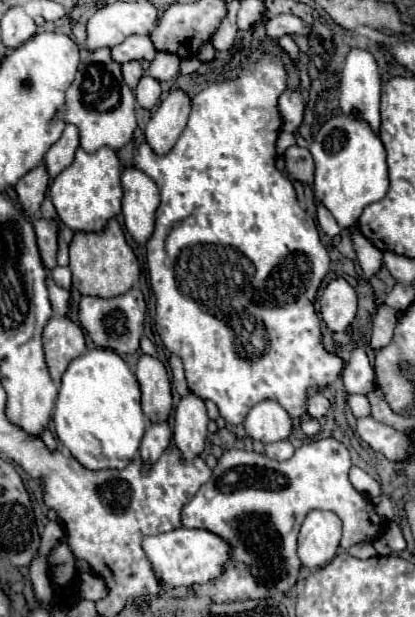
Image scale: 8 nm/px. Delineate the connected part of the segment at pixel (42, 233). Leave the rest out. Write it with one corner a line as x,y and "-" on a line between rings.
38,218
34,222
34,232
36,232
36,242
38,242
42,264
48,270
52,270
56,266
56,250
58,250
58,246
56,246
56,222

